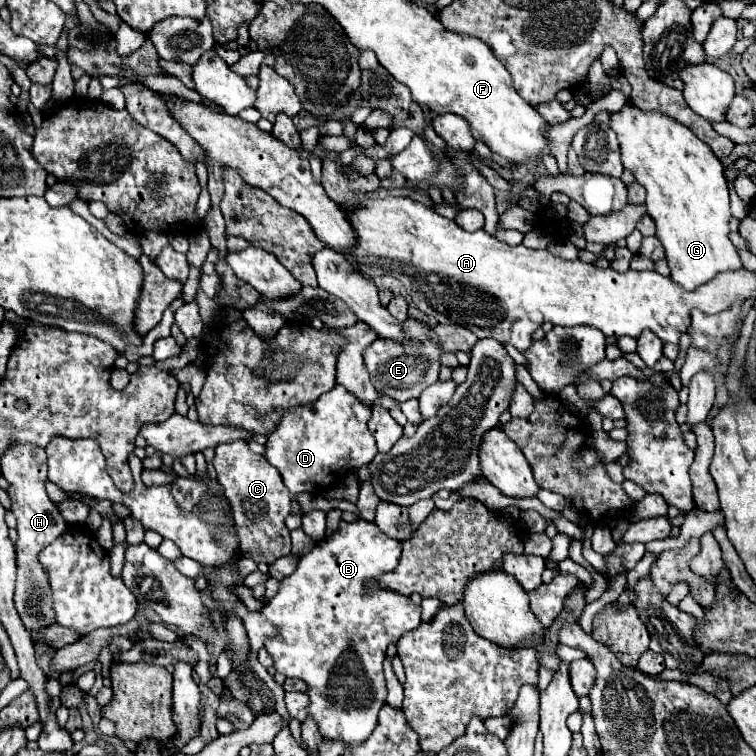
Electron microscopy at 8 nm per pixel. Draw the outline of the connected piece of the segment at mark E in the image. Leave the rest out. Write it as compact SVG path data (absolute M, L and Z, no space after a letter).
M407 318L405 320L405 334L411 336L411 338L417 338L421 342L421 348L409 348L407 344L397 344L393 340L375 340L365 352L365 366L371 374L371 380L373 380L373 386L379 390L379 392L385 392L389 394L391 398L399 400L399 402L405 402L409 398L417 398L429 384L433 384L439 376L437 372L437 360L439 360L439 352L437 352L437 346L425 336L423 332L423 324L419 324L419 320L413 320L413 318Z

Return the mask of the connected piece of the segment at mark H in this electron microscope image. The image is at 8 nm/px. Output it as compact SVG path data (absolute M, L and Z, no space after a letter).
M13 444L9 452L1 456L1 472L9 482L11 512L17 518L17 588L15 588L15 606L27 630L35 632L53 624L53 600L47 576L37 560L37 554L61 536L69 524L49 500L45 482L47 482L47 454L45 448L37 444Z

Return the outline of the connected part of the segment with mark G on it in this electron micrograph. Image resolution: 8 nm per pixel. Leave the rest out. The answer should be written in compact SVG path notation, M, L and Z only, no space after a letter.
M625 104L609 126L617 132L621 160L647 190L647 212L657 224L657 238L665 248L671 280L693 290L721 272L743 268L737 248L729 240L729 190L723 162L687 126L661 112L643 112Z

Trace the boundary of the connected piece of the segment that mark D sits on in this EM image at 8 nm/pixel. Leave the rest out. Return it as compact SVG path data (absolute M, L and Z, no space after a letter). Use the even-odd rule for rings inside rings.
M335 384L335 388L325 392L317 402L291 410L281 418L277 432L269 434L267 438L265 458L279 470L285 486L289 488L293 506L291 514L301 512L299 502L295 500L297 494L313 494L317 487L323 489L324 486L331 486L331 482L338 483L343 478L343 472L349 473L351 468L358 469L373 460L377 446L367 428L369 416L371 410L363 402ZM322 477L326 485L322 485Z

